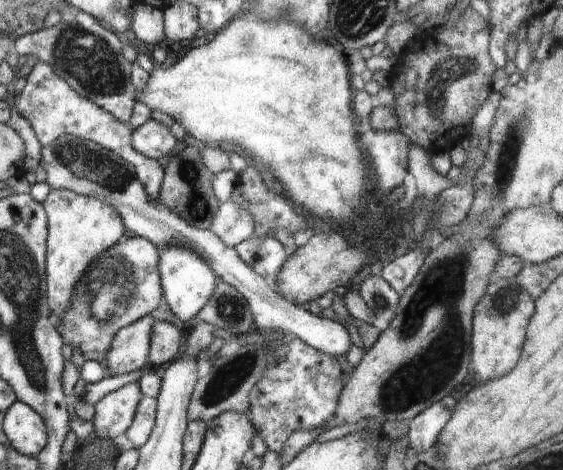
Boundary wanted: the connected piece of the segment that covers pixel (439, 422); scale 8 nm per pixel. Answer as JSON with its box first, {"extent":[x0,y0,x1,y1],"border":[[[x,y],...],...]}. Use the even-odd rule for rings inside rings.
{"extent":[408,401,450,453],"border":[[[441,401],[433,403],[409,422],[408,434],[410,449],[419,453],[436,446],[439,433],[450,419],[450,410]]]}

